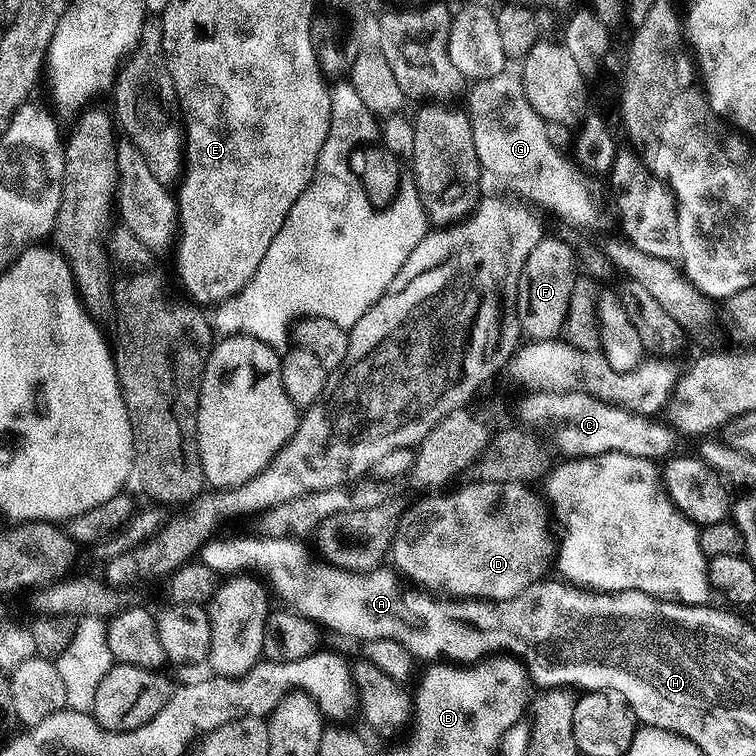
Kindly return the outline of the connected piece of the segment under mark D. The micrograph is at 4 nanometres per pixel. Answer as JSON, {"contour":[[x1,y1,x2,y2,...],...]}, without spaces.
{"contour":[[471,483,457,492,428,494,425,500,405,507,392,540,391,567,417,589,432,594,445,592,448,598,493,602,514,599,550,568,554,536,552,540,548,520,539,500,528,489,531,487]]}

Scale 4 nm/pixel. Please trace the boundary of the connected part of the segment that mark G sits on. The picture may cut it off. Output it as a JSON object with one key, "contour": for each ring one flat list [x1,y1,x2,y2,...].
{"contour":[[503,72,494,78,477,80,467,89,467,96,474,150,485,173,493,172,518,195,554,210,562,219,578,226,598,226,603,222,599,188,587,180,588,176,575,161,565,160,561,149,550,142,545,128,547,121,530,106,519,75]]}

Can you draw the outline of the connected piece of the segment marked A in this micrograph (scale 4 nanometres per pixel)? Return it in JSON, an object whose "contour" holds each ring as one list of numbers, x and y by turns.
{"contour":[[236,536,233,540,216,539,210,538,201,545,199,563,217,574,240,574,245,570,269,572,276,579,277,594,289,600,297,613,308,621,326,624,344,636,353,636,360,642,393,639,424,662,475,662,476,652,480,652,480,644,484,644,484,636,472,632,472,622,440,616,432,603,428,604,433,597,405,586,391,567,377,566,368,571,351,572,320,558,312,560,313,553,310,548,308,553,304,545,307,543,296,538,250,540]]}

